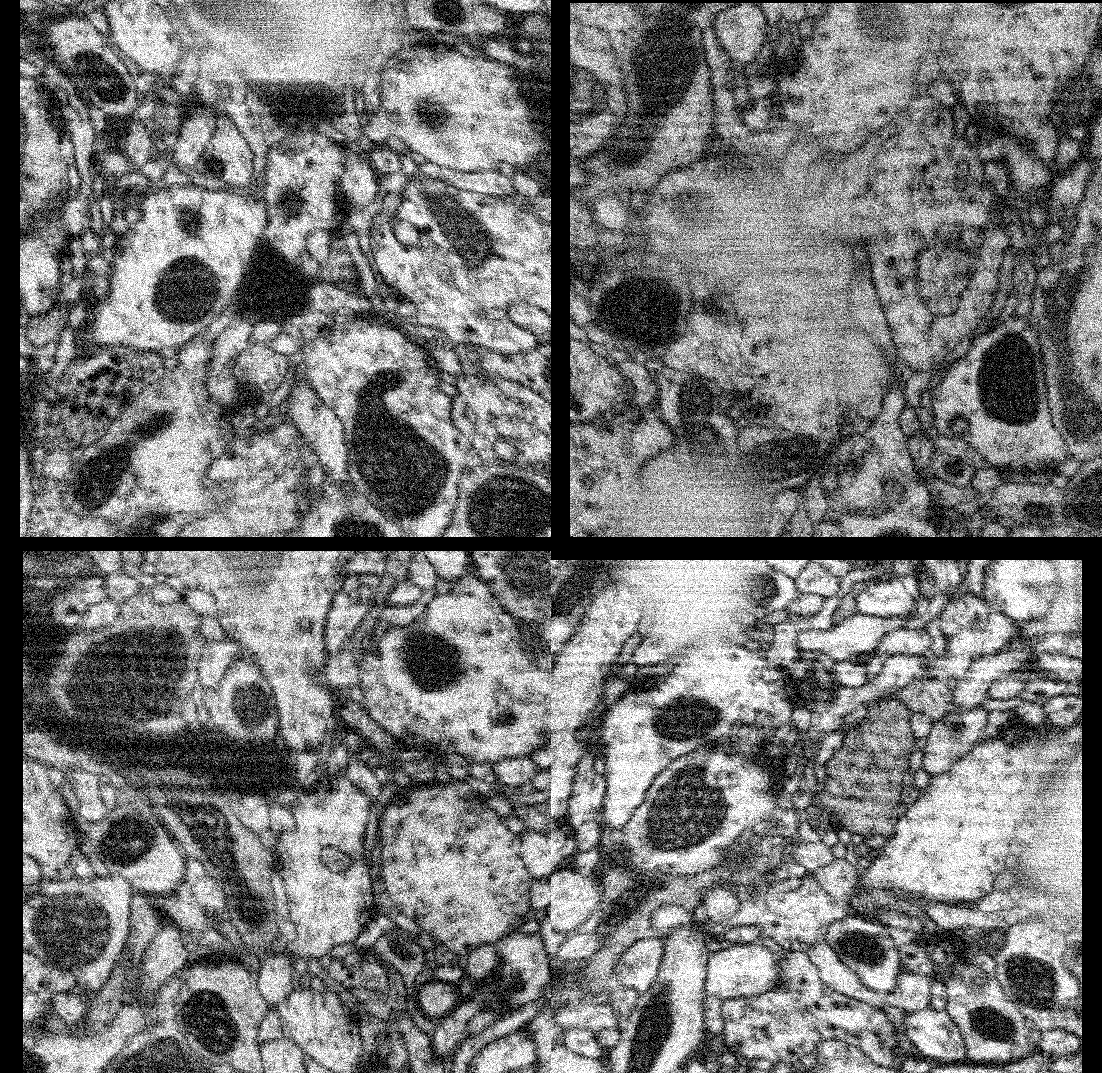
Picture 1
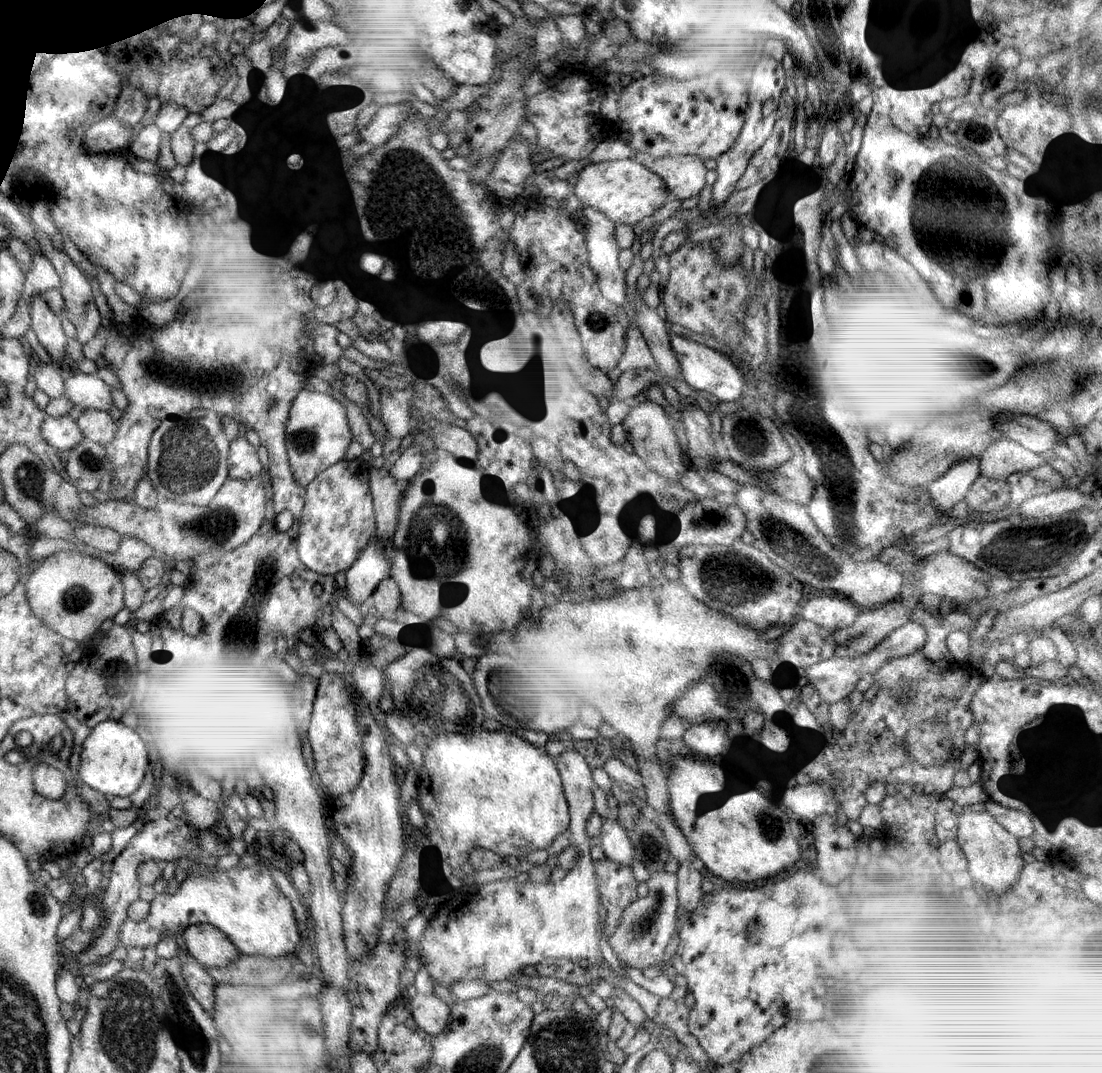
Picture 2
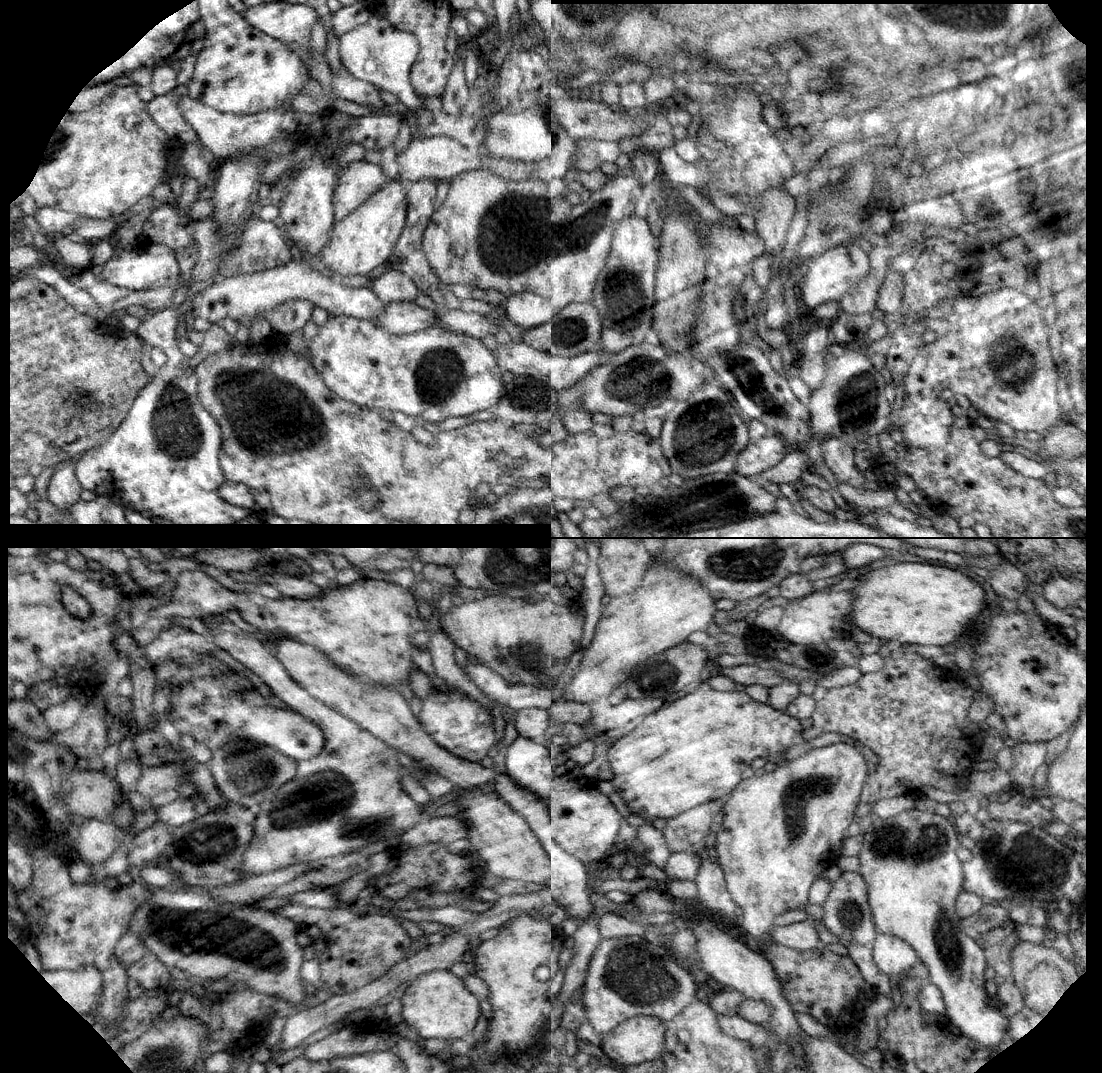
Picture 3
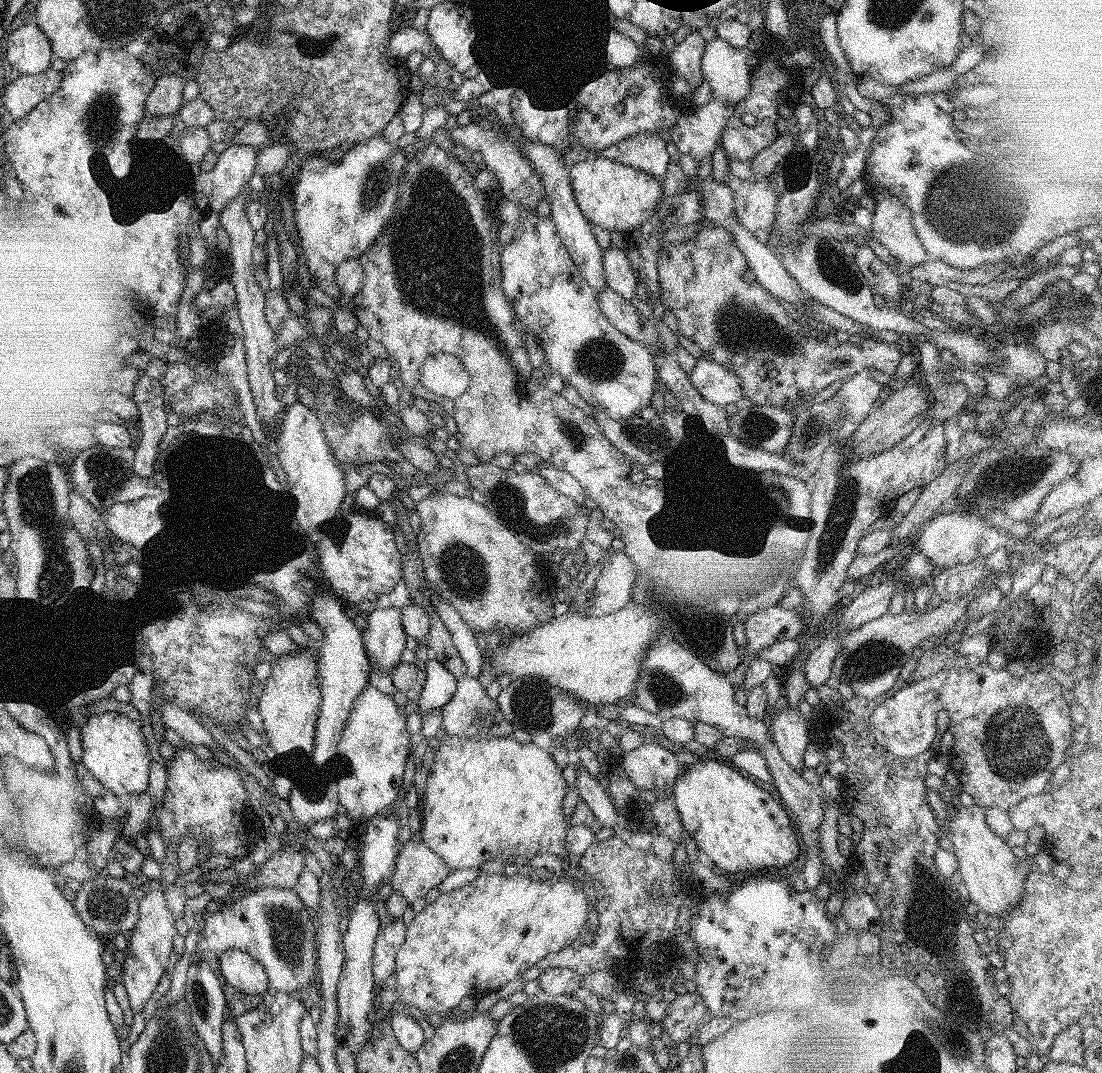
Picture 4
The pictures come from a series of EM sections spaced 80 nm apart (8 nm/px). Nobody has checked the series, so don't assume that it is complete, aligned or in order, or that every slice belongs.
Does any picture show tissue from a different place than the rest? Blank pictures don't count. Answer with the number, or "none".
1

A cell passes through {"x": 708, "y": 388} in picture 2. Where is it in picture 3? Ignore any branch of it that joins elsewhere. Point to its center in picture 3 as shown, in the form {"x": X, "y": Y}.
{"x": 524, "y": 310}

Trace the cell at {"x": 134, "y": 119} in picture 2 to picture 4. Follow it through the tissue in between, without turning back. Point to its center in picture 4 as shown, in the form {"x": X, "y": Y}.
{"x": 166, "y": 100}

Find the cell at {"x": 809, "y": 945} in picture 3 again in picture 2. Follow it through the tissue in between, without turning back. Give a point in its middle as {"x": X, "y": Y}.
{"x": 430, "y": 1013}

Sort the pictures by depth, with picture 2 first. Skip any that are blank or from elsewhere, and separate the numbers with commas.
2, 4, 3

